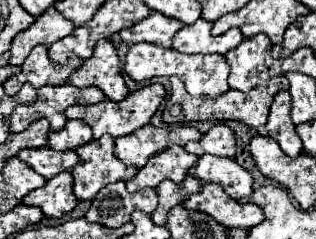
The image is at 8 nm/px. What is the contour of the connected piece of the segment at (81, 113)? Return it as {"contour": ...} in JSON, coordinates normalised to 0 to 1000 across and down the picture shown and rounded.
{"contour":[[[481,347],[481,356],[468,356],[468,364],[456,364],[456,372],[430,381],[430,389],[411,389],[411,397],[405,397],[392,423],[380,423],[380,431],[361,431],[361,423],[348,423],[348,414],[329,414],[323,431],[304,431],[304,439],[228,439],[228,448],[215,448],[215,464],[209,464],[209,490],[215,490],[215,498],[253,498],[253,506],[266,506],[272,523],[285,523],[285,540],[291,540],[291,556],[297,556],[297,582],[316,582],[329,556],[342,556],[342,565],[354,565],[354,573],[392,573],[392,565],[411,565],[411,556],[424,556],[430,540],[443,540],[443,531],[456,531],[456,523],[475,515],[481,481],[487,481],[494,456],[506,448],[519,397],[525,397],[519,356]]]}

